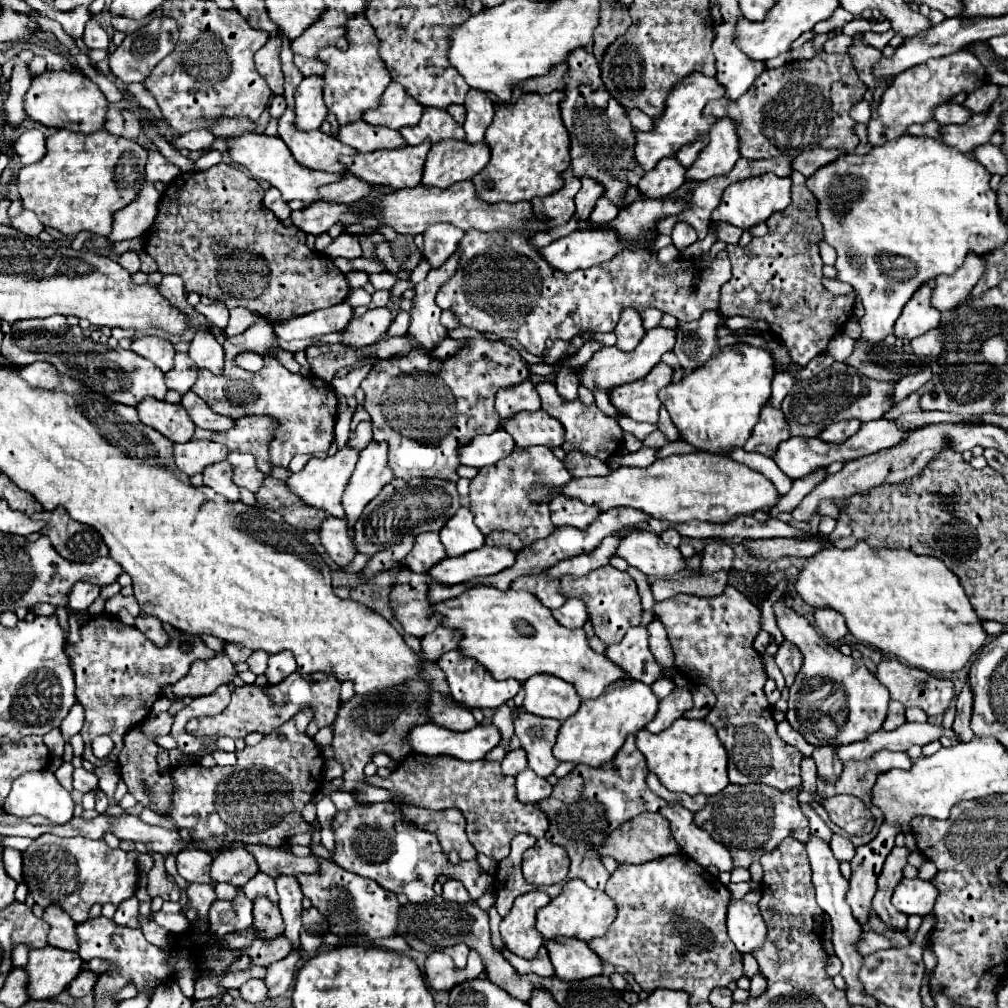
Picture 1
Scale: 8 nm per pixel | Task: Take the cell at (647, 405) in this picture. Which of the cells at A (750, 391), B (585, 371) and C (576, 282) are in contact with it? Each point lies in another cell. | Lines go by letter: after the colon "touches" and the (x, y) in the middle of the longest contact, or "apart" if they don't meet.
A: touches (659, 391)
B: touches (635, 380)
C: apart

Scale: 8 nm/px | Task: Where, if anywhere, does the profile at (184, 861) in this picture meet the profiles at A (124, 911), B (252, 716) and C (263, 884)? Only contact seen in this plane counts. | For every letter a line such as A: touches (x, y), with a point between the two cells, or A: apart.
A: apart
B: apart
C: apart

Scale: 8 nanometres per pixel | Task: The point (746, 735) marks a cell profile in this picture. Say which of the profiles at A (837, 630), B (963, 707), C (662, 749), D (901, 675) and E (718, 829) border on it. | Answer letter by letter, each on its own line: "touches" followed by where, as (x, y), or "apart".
A: apart
B: apart
C: touches (722, 745)
D: apart
E: touches (766, 785)

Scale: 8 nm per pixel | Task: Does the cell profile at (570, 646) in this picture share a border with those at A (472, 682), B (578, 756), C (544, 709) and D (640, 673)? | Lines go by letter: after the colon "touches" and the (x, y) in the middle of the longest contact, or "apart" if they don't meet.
A: touches (487, 669)
B: touches (605, 689)
C: touches (560, 679)
D: touches (616, 665)

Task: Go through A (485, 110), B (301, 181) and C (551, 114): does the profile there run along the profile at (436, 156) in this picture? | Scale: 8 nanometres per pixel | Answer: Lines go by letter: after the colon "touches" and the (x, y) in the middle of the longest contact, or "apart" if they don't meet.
A: touches (473, 144)
B: apart
C: touches (488, 160)

